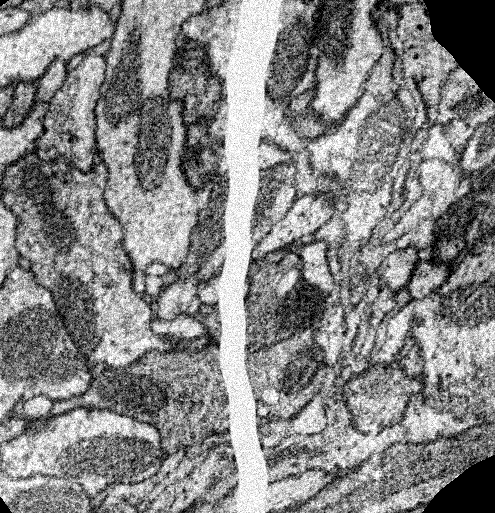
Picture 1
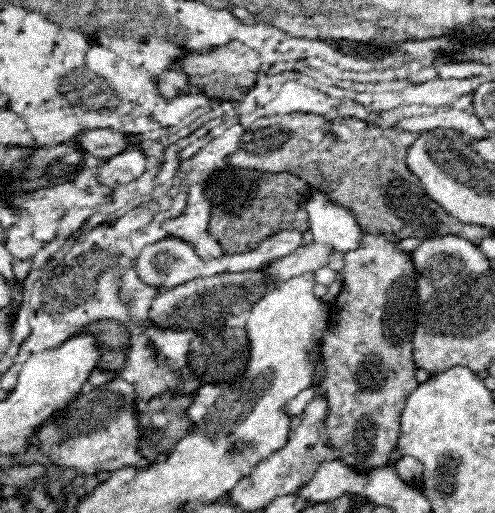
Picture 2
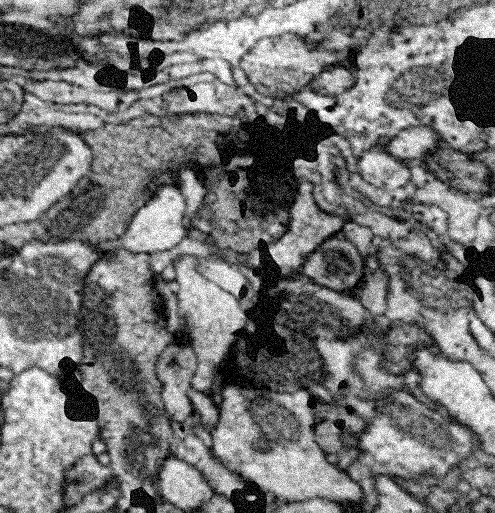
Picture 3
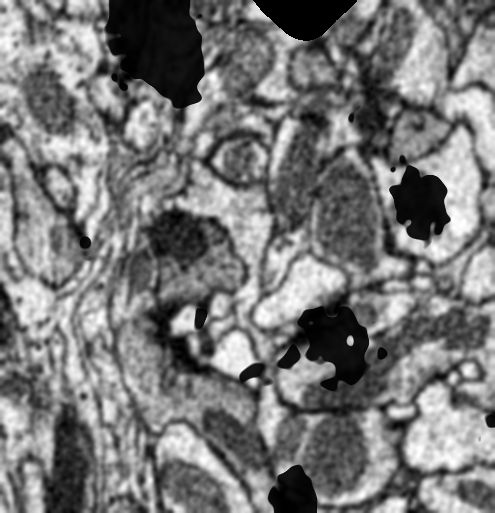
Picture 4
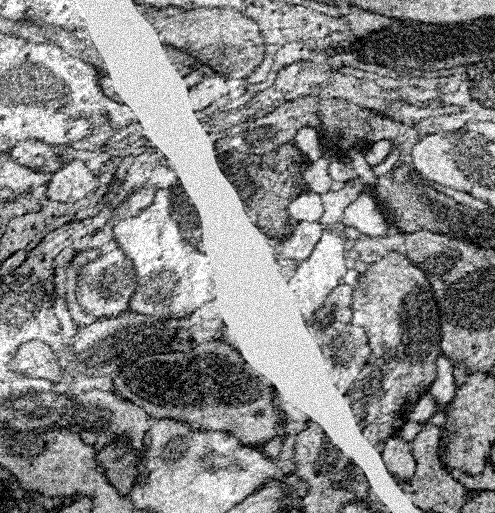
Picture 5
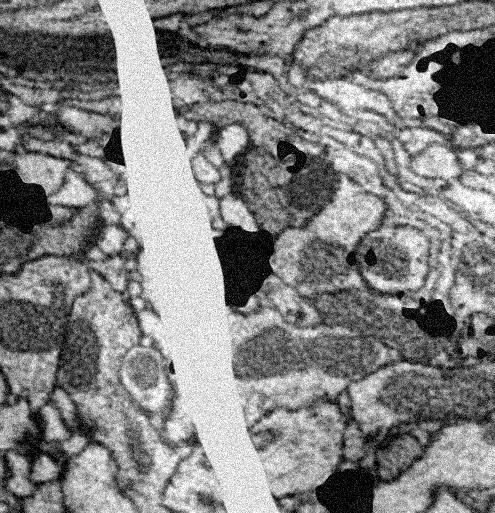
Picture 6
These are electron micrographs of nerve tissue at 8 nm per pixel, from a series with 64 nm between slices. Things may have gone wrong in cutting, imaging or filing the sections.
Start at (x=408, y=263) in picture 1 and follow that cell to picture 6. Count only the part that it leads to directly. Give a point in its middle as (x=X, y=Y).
(x=435, y=163)

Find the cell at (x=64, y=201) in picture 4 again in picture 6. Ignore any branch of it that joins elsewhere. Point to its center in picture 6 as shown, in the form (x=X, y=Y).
(x=390, y=65)

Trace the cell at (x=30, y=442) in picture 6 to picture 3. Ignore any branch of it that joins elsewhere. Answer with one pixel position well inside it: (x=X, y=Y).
(x=47, y=427)

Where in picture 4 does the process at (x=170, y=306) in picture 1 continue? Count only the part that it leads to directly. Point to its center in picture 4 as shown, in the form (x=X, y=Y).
(x=285, y=247)

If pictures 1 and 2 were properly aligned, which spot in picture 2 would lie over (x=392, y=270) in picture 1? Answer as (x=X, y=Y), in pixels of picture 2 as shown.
(x=143, y=167)

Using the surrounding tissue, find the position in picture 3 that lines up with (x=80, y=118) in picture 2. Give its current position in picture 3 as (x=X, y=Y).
(x=414, y=118)

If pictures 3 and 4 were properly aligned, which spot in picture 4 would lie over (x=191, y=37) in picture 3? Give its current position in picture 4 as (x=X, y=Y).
(x=39, y=344)

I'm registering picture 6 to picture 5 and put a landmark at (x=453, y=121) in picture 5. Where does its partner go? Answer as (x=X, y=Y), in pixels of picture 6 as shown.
(x=20, y=136)

